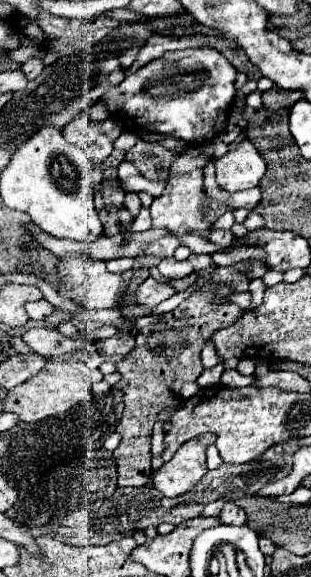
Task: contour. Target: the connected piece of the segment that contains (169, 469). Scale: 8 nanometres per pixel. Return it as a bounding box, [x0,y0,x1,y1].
[152,434,214,498]

